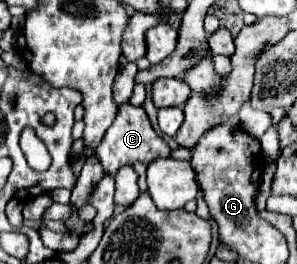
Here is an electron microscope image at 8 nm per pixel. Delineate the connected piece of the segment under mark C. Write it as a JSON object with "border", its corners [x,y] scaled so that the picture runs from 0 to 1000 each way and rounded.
{"border":[[[418,390],[404,413],[397,413],[397,436],[384,451],[384,466],[364,481],[350,527],[337,534],[337,549],[323,557],[323,595],[330,610],[343,617],[350,648],[364,663],[391,663],[404,648],[404,633],[418,625],[444,625],[458,610],[478,610],[478,617],[505,617],[505,602],[525,602],[525,595],[566,595],[572,587],[572,557],[566,542],[532,519],[532,504],[512,489],[505,458],[498,458],[498,436],[478,405],[451,405],[438,390]]]}

